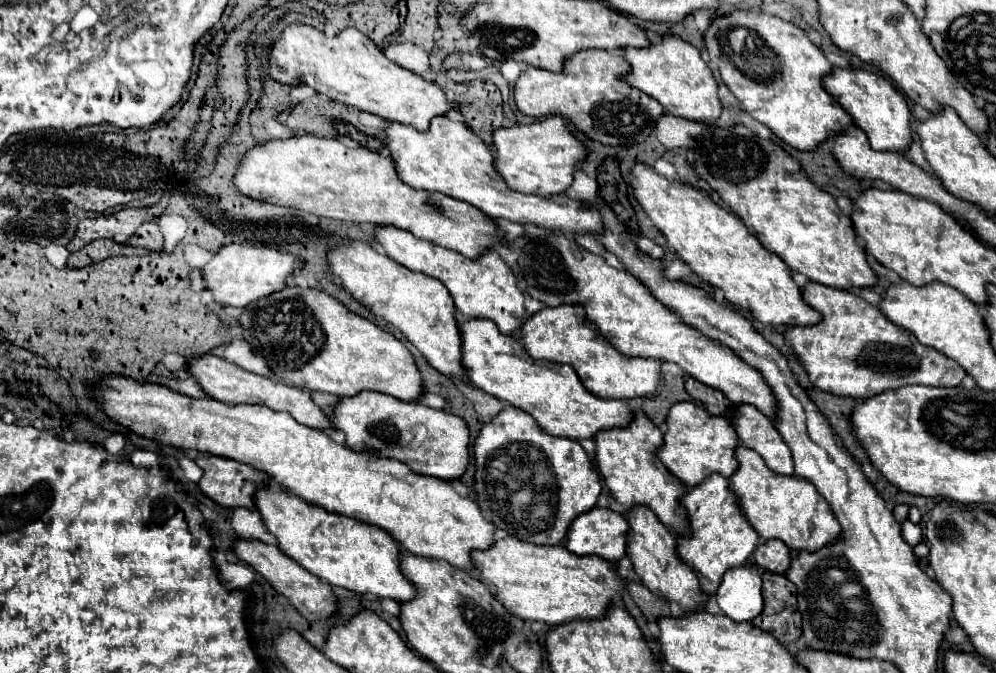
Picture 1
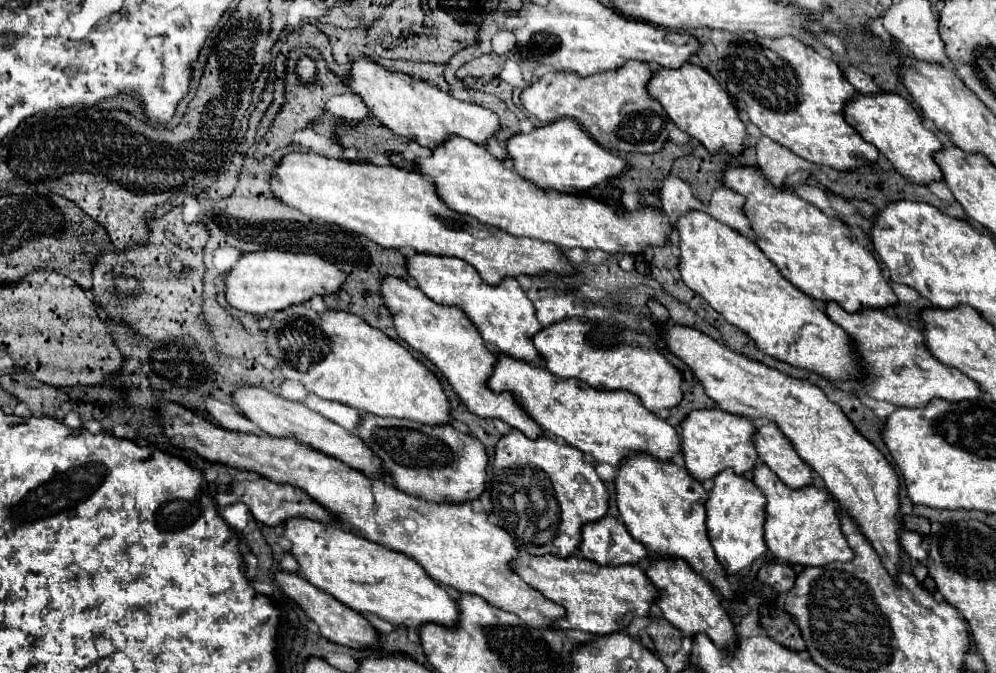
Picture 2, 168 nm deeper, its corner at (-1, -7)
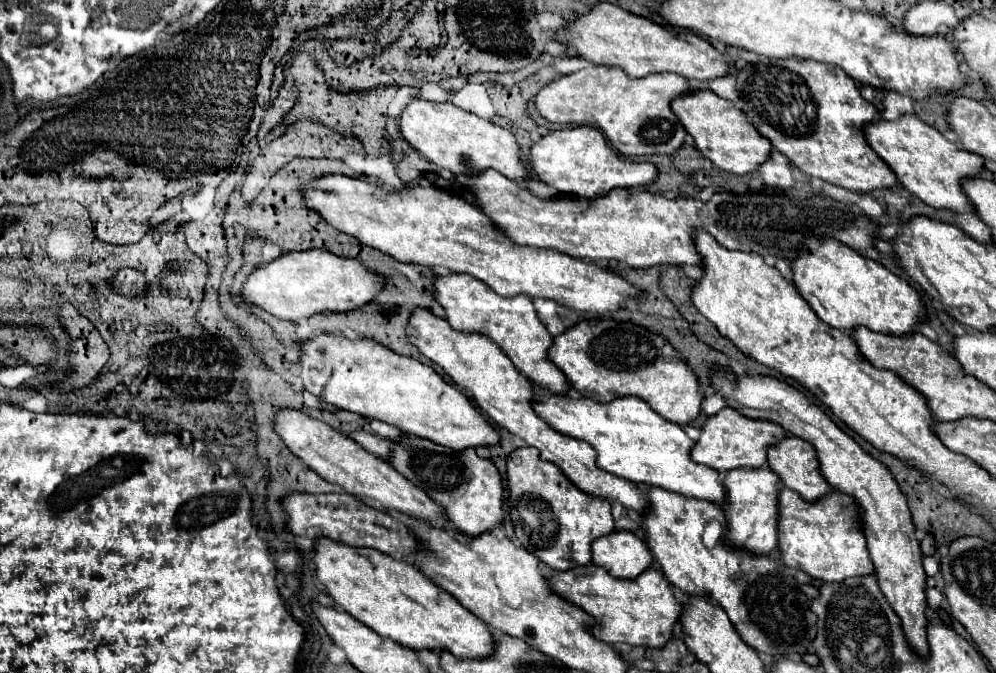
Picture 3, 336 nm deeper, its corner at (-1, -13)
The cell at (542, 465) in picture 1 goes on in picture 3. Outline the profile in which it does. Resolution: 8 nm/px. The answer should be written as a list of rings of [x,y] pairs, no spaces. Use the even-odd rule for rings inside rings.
[[[520,447],[514,449],[506,459],[506,485],[508,485],[508,519],[512,521],[518,543],[542,563],[556,571],[566,571],[578,565],[590,563],[590,545],[594,539],[614,531],[614,521],[610,513],[610,503],[606,499],[594,499],[592,495],[580,491],[554,463],[542,461],[538,449]]]

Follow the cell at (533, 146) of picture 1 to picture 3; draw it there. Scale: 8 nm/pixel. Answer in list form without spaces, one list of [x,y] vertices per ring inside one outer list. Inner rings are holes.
[[[570,127],[546,133],[530,147],[530,163],[542,183],[564,195],[586,199],[602,197],[618,187],[644,187],[656,177],[656,165],[622,159],[620,153],[606,143],[602,133],[592,127]]]

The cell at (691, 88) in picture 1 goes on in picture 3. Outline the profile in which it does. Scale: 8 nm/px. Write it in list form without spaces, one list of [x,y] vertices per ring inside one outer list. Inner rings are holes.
[[[696,89],[690,95],[682,95],[670,103],[674,115],[680,119],[688,135],[692,135],[698,151],[708,157],[718,169],[746,175],[760,167],[760,163],[766,161],[772,147],[770,141],[766,141],[754,125],[748,121],[748,117],[738,109],[732,101],[718,97],[710,89]]]

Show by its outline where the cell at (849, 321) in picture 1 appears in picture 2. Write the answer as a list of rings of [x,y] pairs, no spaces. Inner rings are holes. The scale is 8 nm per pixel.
[[[828,303],[826,313],[856,341],[856,349],[866,371],[860,389],[868,397],[888,401],[898,407],[924,407],[936,397],[946,401],[966,401],[980,397],[980,385],[958,369],[940,365],[930,355],[924,333],[914,329],[912,325],[874,309],[846,313],[838,303]]]

